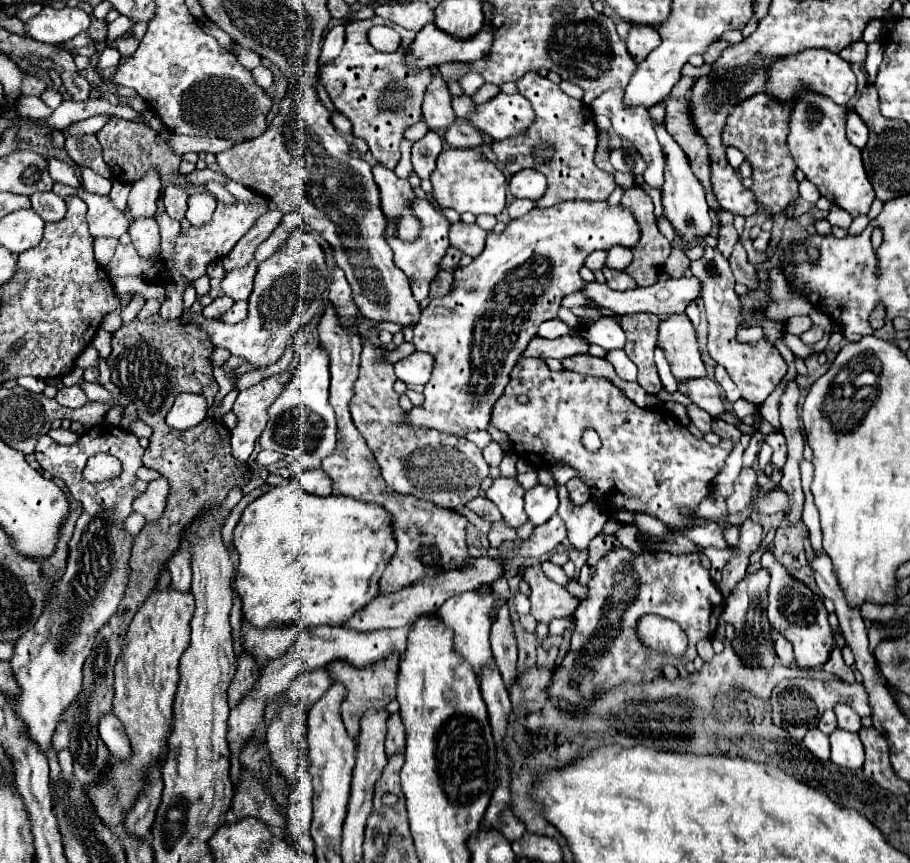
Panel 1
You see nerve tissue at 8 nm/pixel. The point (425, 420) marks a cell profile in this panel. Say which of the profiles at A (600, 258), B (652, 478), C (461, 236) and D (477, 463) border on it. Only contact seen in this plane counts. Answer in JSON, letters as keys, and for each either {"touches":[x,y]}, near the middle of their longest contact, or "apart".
{"A":{"touches":[592,252]},"B":{"touches":[502,390]},"C":{"touches":[483,247]},"D":{"touches":[428,429]}}

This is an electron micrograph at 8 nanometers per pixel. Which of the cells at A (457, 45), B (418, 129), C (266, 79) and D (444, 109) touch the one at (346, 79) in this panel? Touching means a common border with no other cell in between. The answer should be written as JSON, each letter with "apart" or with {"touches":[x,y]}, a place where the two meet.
{"A":{"touches":[406,57]},"B":{"touches":[410,126]},"C":"apart","D":{"touches":[425,93]}}

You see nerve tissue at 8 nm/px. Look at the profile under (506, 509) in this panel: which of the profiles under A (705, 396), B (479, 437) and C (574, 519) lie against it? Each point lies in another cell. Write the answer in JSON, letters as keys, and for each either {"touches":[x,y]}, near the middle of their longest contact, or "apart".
{"A":"apart","B":"apart","C":"apart"}

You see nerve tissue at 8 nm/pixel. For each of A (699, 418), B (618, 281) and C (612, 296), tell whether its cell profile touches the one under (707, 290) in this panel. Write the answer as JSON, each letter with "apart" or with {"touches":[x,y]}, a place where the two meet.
{"A":"apart","B":"apart","C":{"touches":[699,284]}}

